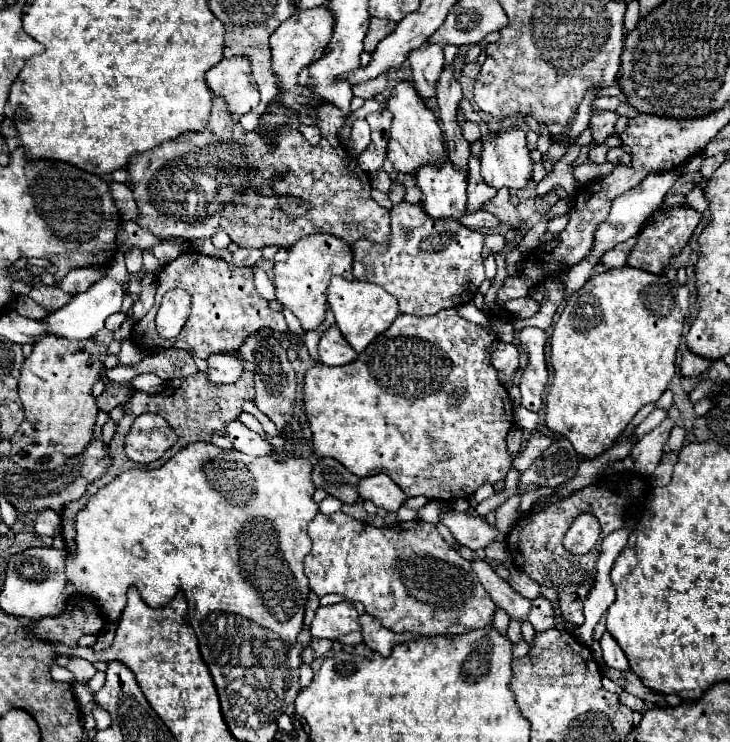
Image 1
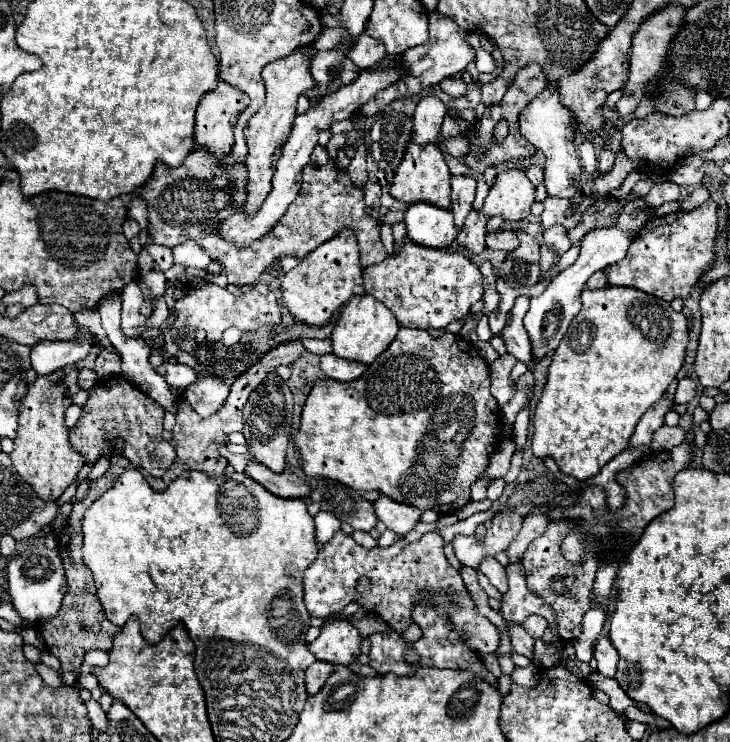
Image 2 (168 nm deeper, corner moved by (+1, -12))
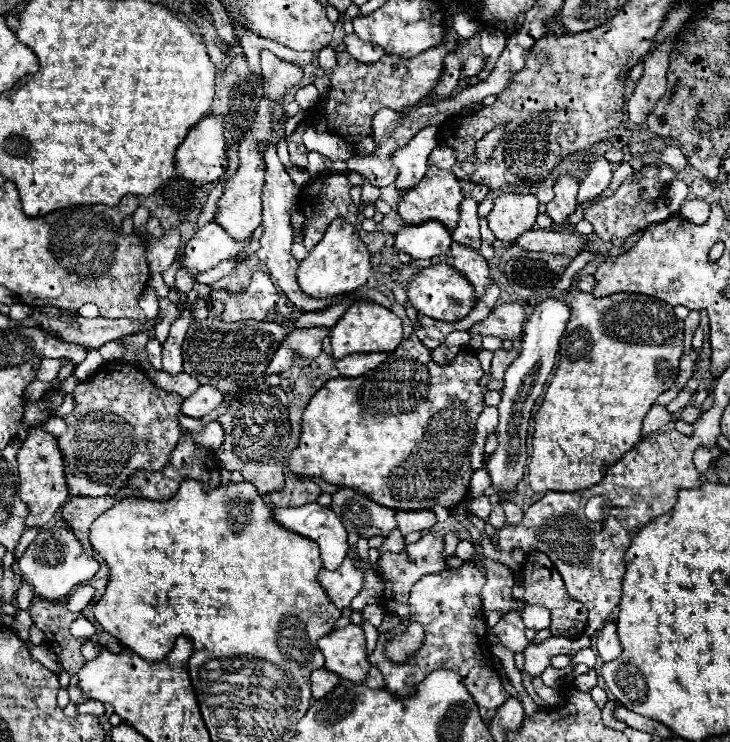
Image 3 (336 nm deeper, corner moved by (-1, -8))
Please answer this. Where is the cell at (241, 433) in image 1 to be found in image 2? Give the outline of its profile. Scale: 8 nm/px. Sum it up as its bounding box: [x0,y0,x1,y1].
[244,460,310,498]

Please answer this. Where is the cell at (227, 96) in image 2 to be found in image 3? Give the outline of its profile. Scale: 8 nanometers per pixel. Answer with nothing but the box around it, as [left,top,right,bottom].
[176,116,228,186]

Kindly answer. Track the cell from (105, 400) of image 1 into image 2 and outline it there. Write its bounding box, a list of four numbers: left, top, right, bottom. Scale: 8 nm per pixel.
[70,376,176,478]

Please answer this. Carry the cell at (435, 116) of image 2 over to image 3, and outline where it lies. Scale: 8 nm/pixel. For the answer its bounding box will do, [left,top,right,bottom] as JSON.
[392,126,438,194]

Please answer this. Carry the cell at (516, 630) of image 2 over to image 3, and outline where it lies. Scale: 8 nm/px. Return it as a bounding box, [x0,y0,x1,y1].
[524,634,592,678]

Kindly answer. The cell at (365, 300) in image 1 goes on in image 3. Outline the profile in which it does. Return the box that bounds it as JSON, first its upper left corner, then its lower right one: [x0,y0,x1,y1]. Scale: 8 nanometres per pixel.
[330,300,404,360]

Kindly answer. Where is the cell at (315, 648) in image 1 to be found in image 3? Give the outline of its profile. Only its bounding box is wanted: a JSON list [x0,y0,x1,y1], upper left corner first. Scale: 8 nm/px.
[310,668,340,700]

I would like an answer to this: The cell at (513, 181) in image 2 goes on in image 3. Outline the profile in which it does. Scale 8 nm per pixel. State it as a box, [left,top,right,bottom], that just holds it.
[488,194,538,244]

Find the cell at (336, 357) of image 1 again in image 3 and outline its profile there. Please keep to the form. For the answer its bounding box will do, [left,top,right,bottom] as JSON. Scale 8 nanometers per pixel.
[336,354,388,378]

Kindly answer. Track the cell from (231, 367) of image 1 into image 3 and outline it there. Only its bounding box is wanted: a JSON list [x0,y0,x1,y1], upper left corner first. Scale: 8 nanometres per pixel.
[180,386,224,418]

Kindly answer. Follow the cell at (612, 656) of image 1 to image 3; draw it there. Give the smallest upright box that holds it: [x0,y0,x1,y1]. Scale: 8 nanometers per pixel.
[594,622,622,662]

